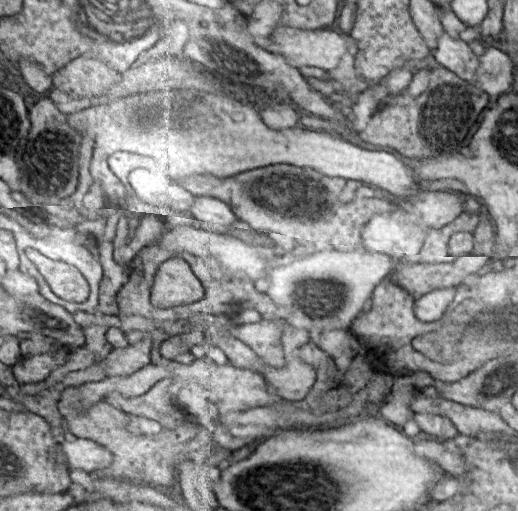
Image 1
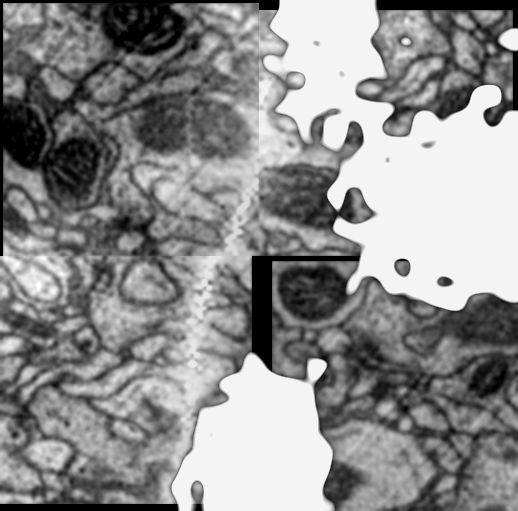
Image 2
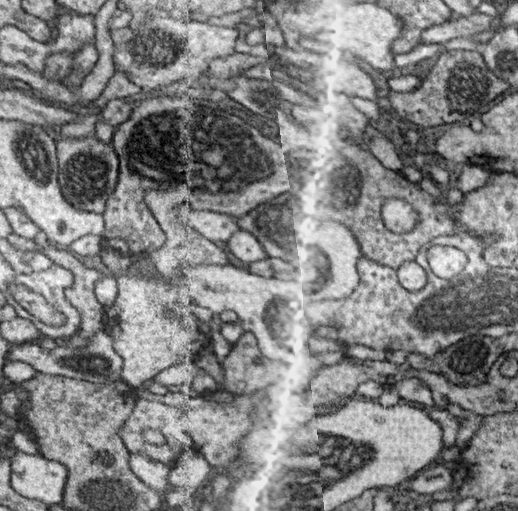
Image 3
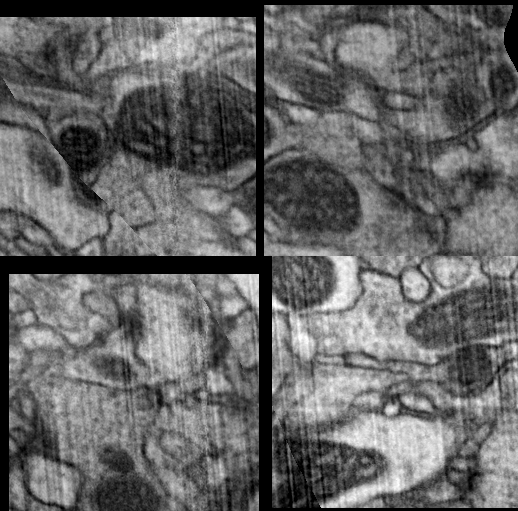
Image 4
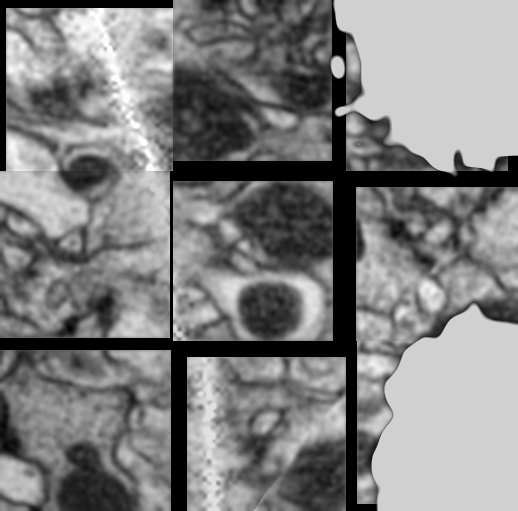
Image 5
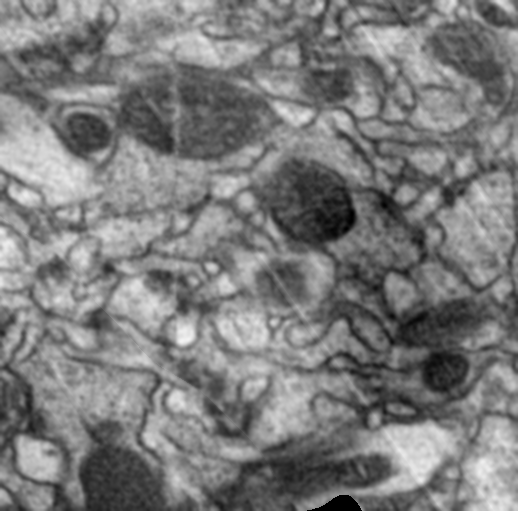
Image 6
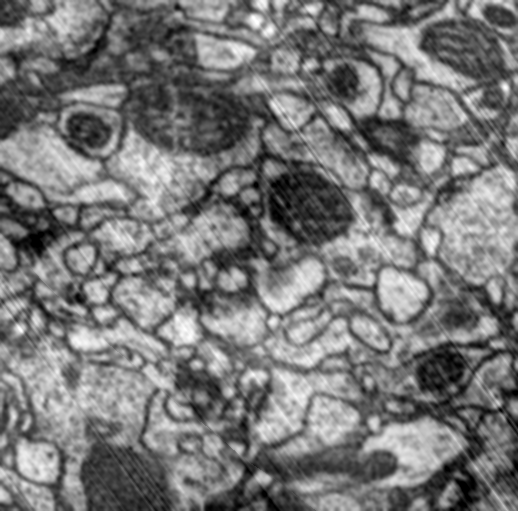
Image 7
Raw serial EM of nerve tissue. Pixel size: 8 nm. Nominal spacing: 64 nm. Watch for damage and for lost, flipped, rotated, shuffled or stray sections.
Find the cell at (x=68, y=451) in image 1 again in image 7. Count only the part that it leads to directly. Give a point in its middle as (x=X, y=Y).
(x=40, y=462)

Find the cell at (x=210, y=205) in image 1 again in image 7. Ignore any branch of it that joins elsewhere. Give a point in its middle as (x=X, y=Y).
(x=249, y=197)

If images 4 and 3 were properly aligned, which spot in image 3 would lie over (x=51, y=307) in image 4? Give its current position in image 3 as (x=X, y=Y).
(x=32, y=301)

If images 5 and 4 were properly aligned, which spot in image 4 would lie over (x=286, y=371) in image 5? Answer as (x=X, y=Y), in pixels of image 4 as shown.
(x=290, y=334)

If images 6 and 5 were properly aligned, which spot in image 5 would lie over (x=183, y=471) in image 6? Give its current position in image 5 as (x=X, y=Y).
(x=160, y=491)

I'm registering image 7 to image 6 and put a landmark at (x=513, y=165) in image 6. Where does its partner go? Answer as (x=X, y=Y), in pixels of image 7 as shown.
(x=511, y=163)

